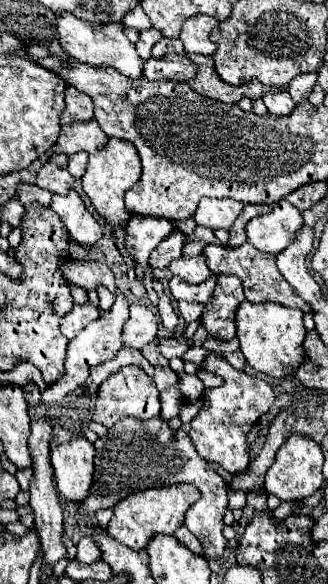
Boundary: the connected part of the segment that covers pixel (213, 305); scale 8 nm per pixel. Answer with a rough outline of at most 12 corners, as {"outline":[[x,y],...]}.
{"outline":[[217,275],[199,319],[211,339],[235,337],[239,277]]}

